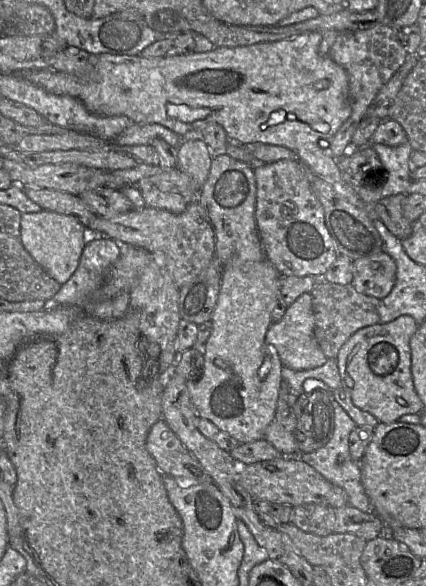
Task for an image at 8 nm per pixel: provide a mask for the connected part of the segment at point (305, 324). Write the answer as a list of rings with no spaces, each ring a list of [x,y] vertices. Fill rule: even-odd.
[[[304,293],[299,296],[287,307],[281,320],[273,322],[266,333],[267,343],[275,348],[283,366],[293,370],[312,370],[324,365],[328,360],[315,337],[312,299],[311,293]]]

